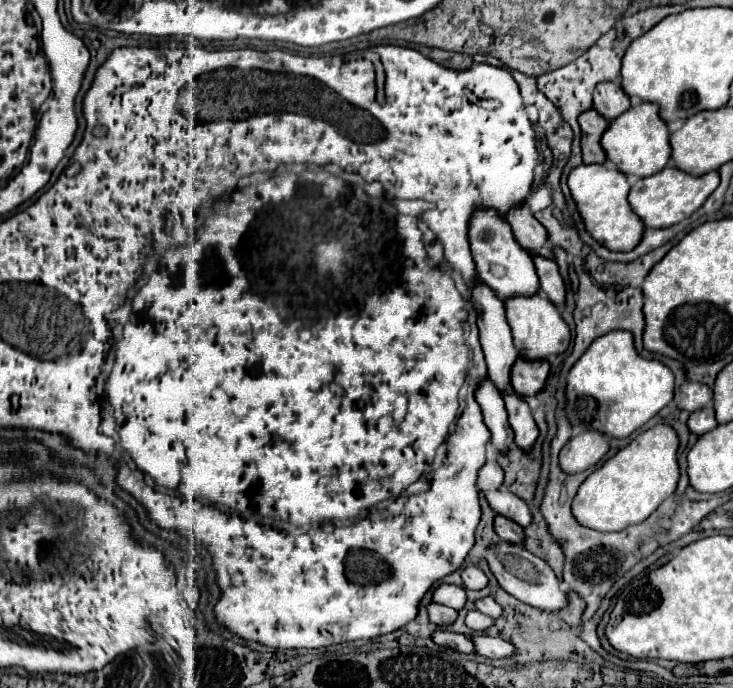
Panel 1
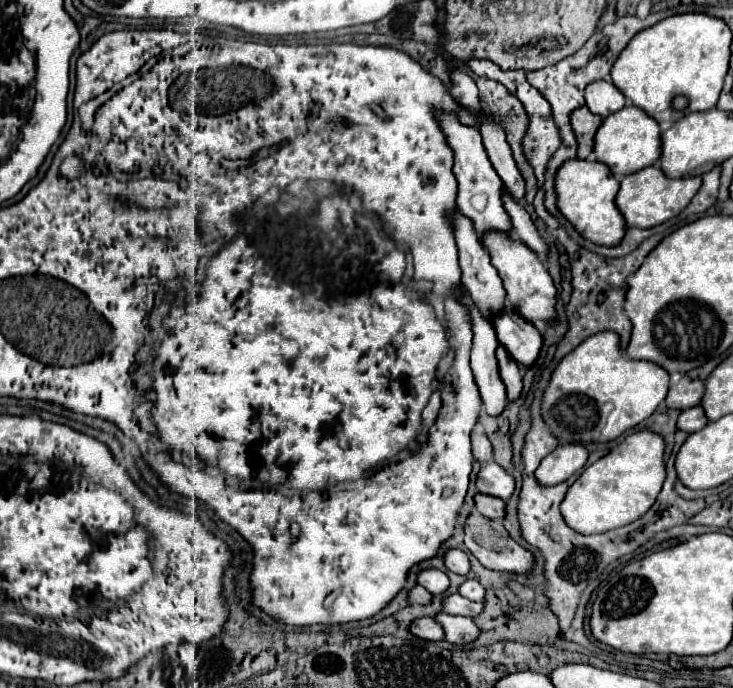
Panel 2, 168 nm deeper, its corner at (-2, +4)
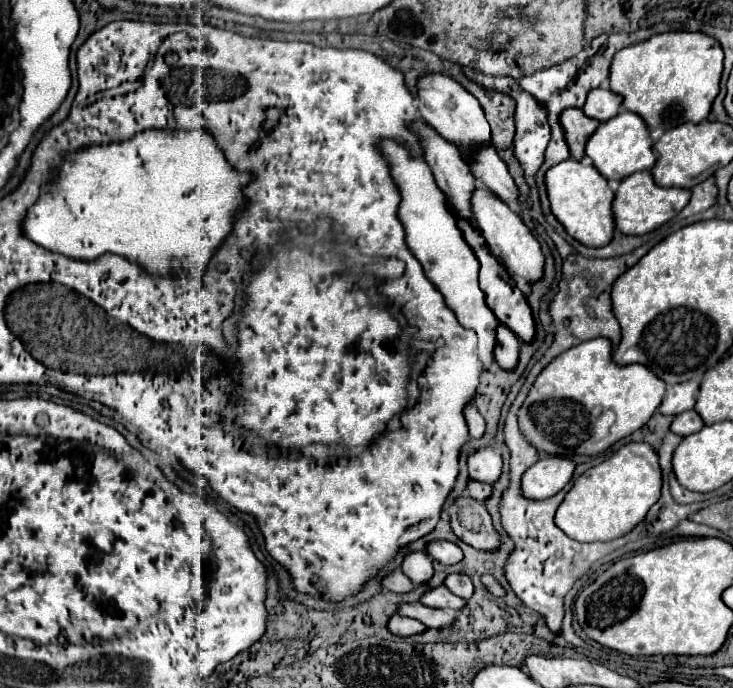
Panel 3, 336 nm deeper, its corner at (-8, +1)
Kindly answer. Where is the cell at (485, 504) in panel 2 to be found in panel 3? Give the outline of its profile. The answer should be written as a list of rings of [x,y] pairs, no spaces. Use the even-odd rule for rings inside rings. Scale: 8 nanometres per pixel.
[[[470,479],[470,481],[466,483],[466,493],[468,493],[472,499],[484,501],[486,497],[490,497],[490,485],[488,485],[488,483],[480,483],[480,481]]]

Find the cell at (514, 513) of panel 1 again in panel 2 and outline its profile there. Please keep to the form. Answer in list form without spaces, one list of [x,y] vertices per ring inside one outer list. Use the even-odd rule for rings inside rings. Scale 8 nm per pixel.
[[[490,462],[484,464],[482,470],[478,472],[476,488],[480,494],[490,494],[508,502],[516,490],[516,482],[504,468],[500,468],[496,462]]]

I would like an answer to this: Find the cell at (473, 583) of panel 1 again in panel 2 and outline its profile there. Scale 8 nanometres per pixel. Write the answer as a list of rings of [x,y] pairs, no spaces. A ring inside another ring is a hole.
[[[450,550],[446,554],[446,566],[448,566],[450,572],[460,574],[460,576],[466,576],[470,572],[470,568],[472,568],[466,552],[462,552],[462,550]]]

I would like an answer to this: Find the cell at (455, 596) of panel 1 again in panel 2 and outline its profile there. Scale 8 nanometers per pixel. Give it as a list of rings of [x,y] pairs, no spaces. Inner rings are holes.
[[[422,570],[418,574],[418,584],[422,584],[432,594],[444,594],[450,588],[450,578],[440,570]]]

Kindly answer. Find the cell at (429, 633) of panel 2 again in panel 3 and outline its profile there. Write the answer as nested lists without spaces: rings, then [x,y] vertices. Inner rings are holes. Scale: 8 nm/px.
[[[392,615],[388,619],[388,629],[392,635],[398,635],[398,637],[408,637],[408,635],[416,635],[420,631],[424,631],[424,625],[416,619],[410,619],[410,617],[400,617],[400,615]]]

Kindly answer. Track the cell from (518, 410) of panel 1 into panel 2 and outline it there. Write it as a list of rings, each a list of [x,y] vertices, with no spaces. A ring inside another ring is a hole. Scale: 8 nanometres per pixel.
[[[500,346],[496,350],[496,358],[498,358],[502,382],[508,390],[508,400],[516,402],[522,394],[522,376],[518,372],[518,364],[514,364],[514,360],[510,360],[510,354],[506,350],[502,350]]]

